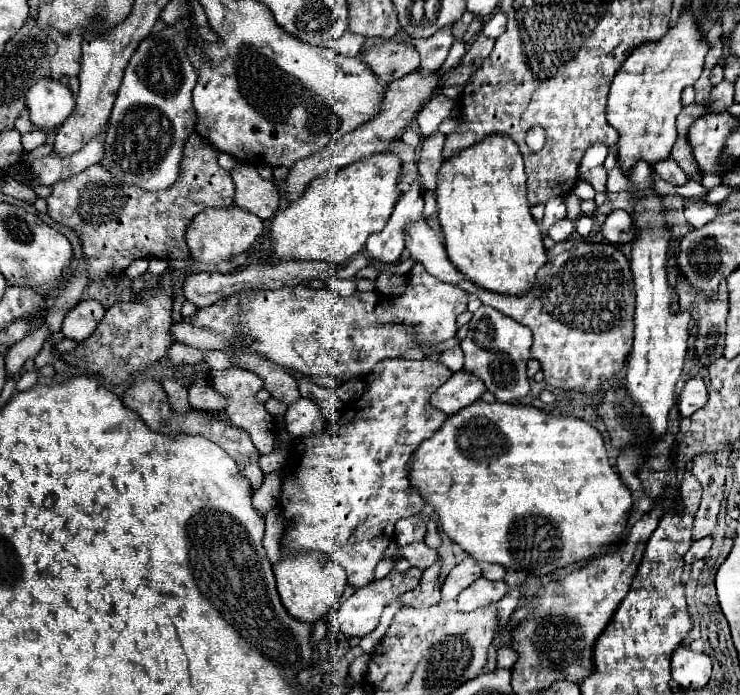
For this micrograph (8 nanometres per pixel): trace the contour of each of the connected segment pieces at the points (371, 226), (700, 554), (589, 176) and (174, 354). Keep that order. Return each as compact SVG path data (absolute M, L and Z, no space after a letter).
M381 153L315 179L297 201L275 213L269 229L271 253L267 261L325 261L341 267L347 259L363 251L369 235L383 231L399 197L399 177L399 157Z
M705 537L705 539L693 541L691 549L689 549L687 555L685 555L685 565L691 565L691 563L695 563L697 559L703 559L703 557L709 553L711 545L713 545L713 539L711 539L711 537Z
M603 165L593 167L593 169L589 169L587 173L583 173L583 175L581 175L581 181L589 183L597 193L605 193L605 191L607 191L607 189L605 189L605 183L607 183L607 171L603 169Z
M173 343L167 351L167 359L173 363L173 365L197 365L203 361L203 355L207 351L199 351L199 349L193 349L193 347L185 347L181 343Z

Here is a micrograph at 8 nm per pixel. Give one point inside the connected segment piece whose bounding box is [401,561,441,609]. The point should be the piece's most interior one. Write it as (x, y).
(426, 594)

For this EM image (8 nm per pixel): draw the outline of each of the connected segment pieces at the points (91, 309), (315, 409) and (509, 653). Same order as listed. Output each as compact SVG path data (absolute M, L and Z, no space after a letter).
M93 299L81 301L75 309L71 309L65 315L61 333L67 339L83 341L89 335L93 335L93 331L97 329L97 323L103 319L103 315L105 315L105 307L99 301L93 301Z
M299 399L285 413L287 431L293 437L319 435L323 431L323 423L325 421L321 415L321 407L317 403L313 403L311 399Z
M511 645L505 647L505 649L499 647L497 667L501 667L501 669L511 669L511 667L515 665L515 661L517 661L517 653L513 653L513 647L511 647Z

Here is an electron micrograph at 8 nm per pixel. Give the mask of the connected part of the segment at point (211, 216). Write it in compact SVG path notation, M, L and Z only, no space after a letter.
M231 207L231 209L207 209L199 213L187 227L185 239L191 257L195 261L215 265L221 261L229 261L231 257L247 251L257 241L257 237L261 237L261 233L263 233L263 221L257 215L243 211L239 207Z

